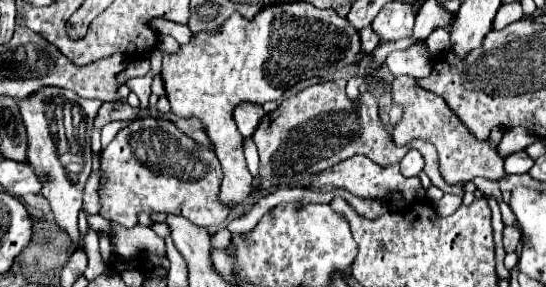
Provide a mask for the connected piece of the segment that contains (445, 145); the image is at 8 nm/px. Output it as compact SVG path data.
M411 75L395 77L391 85L391 97L393 97L393 103L403 103L405 107L405 115L393 131L394 143L397 146L404 146L413 139L431 141L439 153L439 165L441 165L439 169L447 183L471 181L477 175L497 181L505 175L503 159L495 153L495 143L475 139L475 135L471 135L467 127L463 127L463 123L453 115L453 111L449 111L447 103L439 95L431 91L423 91L415 77Z

